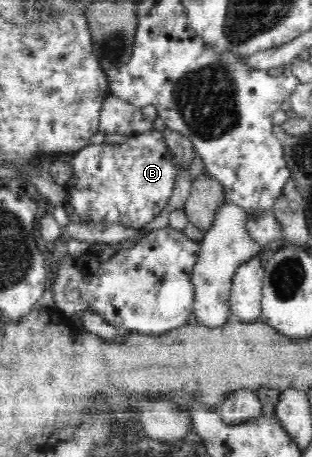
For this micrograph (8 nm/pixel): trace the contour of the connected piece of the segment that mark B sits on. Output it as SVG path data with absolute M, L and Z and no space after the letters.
M154 128L129 136L123 144L109 145L101 142L100 145L95 145L89 143L74 153L69 163L72 167L72 177L64 185L69 193L67 203L81 221L101 223L101 225L121 225L133 229L146 227L159 216L171 198L175 176L178 174L162 132Z

